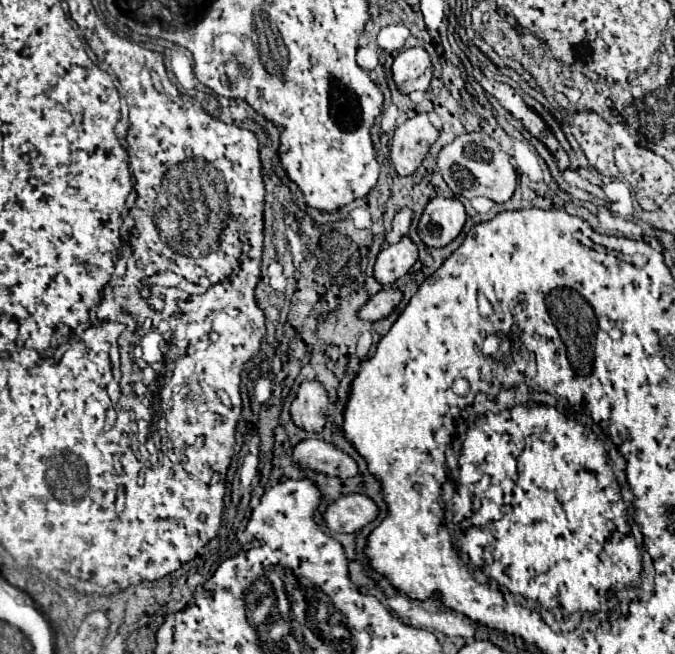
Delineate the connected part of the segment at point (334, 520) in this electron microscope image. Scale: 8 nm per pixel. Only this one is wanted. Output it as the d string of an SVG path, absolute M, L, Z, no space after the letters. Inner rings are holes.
M356 493L332 501L324 511L324 523L334 533L354 533L374 521L376 515L376 503L370 497Z

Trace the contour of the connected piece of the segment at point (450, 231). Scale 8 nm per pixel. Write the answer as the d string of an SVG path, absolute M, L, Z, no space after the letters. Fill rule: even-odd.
M434 197L428 201L416 231L426 247L444 247L458 237L466 221L466 209L458 199Z

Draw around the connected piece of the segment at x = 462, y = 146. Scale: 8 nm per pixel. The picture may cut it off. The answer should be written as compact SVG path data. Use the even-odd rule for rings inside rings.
M464 133L456 137L452 143L444 145L438 153L436 165L448 187L456 195L466 199L488 197L494 203L506 203L516 187L516 171L510 165L508 155L492 137L484 133Z

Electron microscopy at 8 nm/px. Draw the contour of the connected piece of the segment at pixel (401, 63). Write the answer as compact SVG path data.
M412 47L400 51L392 63L392 81L404 95L426 91L432 81L432 63L426 49Z

